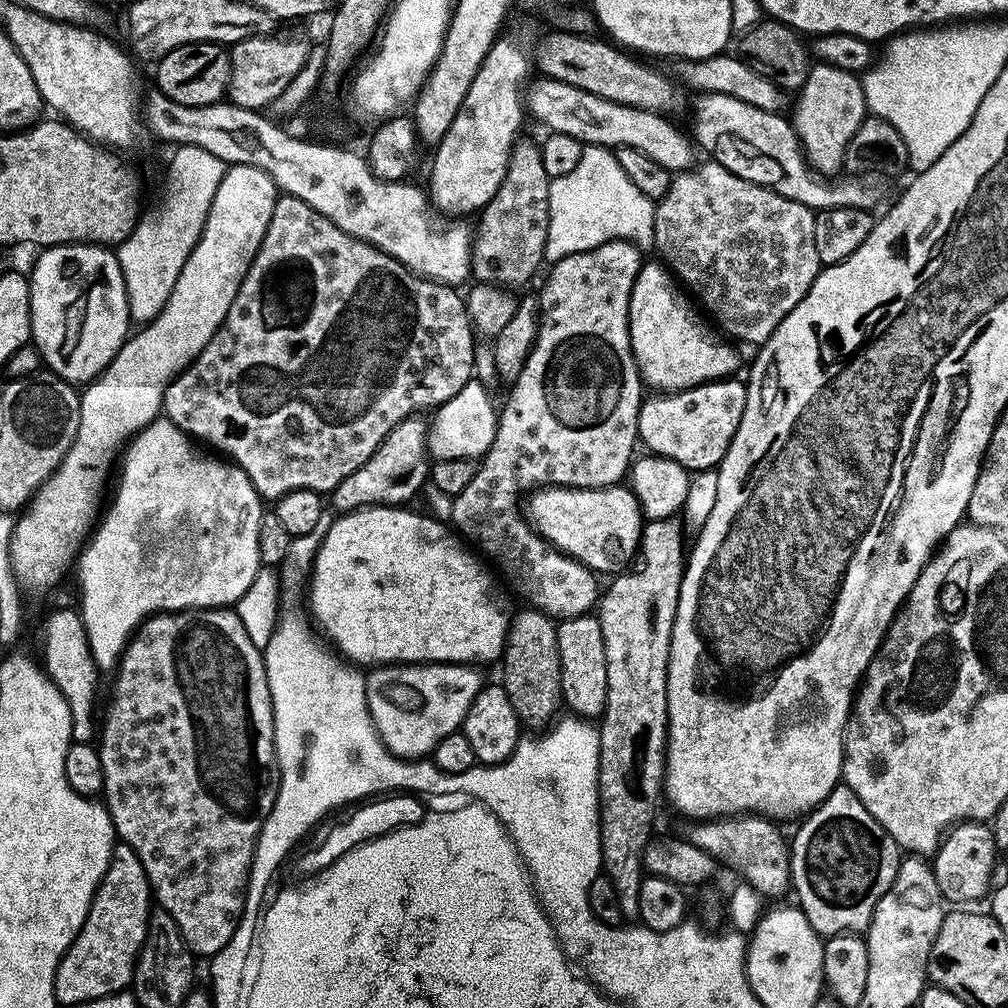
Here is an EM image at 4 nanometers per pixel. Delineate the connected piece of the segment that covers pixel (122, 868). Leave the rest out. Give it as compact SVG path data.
M117 842L112 848L112 857L106 874L100 879L100 884L96 888L96 896L92 899L92 905L86 914L86 922L82 922L78 934L70 942L64 957L60 960L60 965L56 968L54 990L57 1005L79 1006L82 1002L90 1002L103 996L112 996L116 992L123 992L133 983L136 961L141 955L140 947L143 946L144 940L149 939L148 913L153 911L153 908L152 887L148 885L146 870L142 870L142 862L138 854L134 854L134 850L130 850L128 844Z

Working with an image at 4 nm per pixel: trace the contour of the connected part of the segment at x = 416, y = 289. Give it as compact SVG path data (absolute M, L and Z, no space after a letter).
M281 195L274 206L270 226L262 238L262 246L246 278L240 283L238 294L222 326L214 334L214 338L210 338L208 345L197 354L196 359L165 390L163 415L189 436L197 441L205 440L209 449L223 454L231 463L237 464L246 474L246 478L250 478L261 501L275 502L286 493L303 488L331 494L338 482L350 478L350 474L354 474L354 470L358 470L358 466L365 464L370 454L374 454L374 450L382 446L386 434L390 434L394 426L410 416L423 413L423 408L439 408L473 379L478 340L474 335L472 320L468 316L465 297L456 292L459 291L453 285L441 284L439 280L420 276L417 272L410 271L402 262L386 255L381 248L375 248L365 240L346 234L346 230L334 226L330 218L306 206L302 198Z

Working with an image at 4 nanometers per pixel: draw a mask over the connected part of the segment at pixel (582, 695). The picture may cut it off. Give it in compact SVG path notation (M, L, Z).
M596 614L572 616L556 625L560 695L567 711L584 718L603 717L606 706L606 646L602 638L600 617Z

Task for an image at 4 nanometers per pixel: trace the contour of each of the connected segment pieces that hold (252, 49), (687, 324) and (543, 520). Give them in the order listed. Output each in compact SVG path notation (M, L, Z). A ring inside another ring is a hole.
M257 34L247 36L231 45L232 69L226 93L231 103L243 108L257 110L267 109L267 104L275 105L280 96L290 86L292 79L308 63L310 49L304 40L296 36L272 36L273 34Z
M641 263L640 273L634 282L634 290L630 294L628 311L630 342L641 381L647 387L649 384L652 390L667 394L684 392L688 388L695 388L698 384L709 384L712 380L735 377L739 373L736 371L740 368L740 356L731 348L733 345L707 319L700 320L701 313L699 311L696 313L692 309L693 301L674 283L673 273L663 263L655 263Z
M544 486L533 491L527 500L526 519L528 523L559 552L572 556L592 569L593 573L620 574L633 563L633 561L631 562L632 555L634 557L637 555L646 520L631 487L562 488Z

